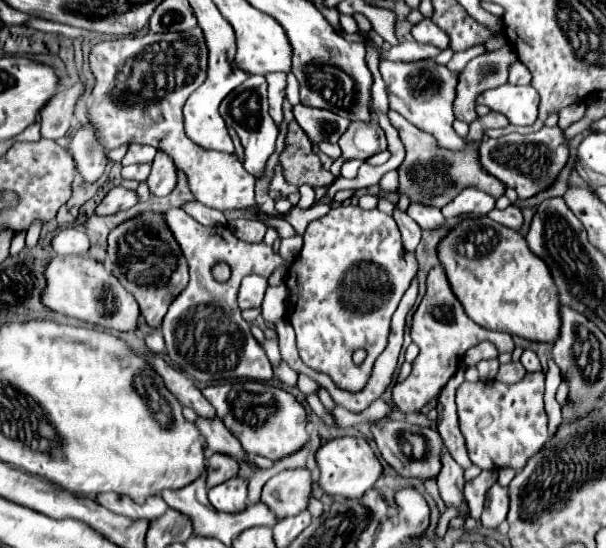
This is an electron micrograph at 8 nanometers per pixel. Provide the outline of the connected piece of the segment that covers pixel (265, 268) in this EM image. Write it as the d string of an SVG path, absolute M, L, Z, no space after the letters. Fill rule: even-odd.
M181 208L165 210L163 220L167 220L171 234L181 246L191 274L187 288L175 298L175 302L171 302L171 308L161 324L169 360L197 382L269 382L273 378L271 362L265 356L261 344L253 338L249 324L241 318L241 310L237 306L237 290L243 276L259 274L269 278L269 274L273 274L277 268L289 268L289 262L285 262L271 246L263 242L243 242L231 232L229 226L207 228L187 216ZM219 262L225 262L231 268L231 278L227 282L217 282L213 278L213 266Z

